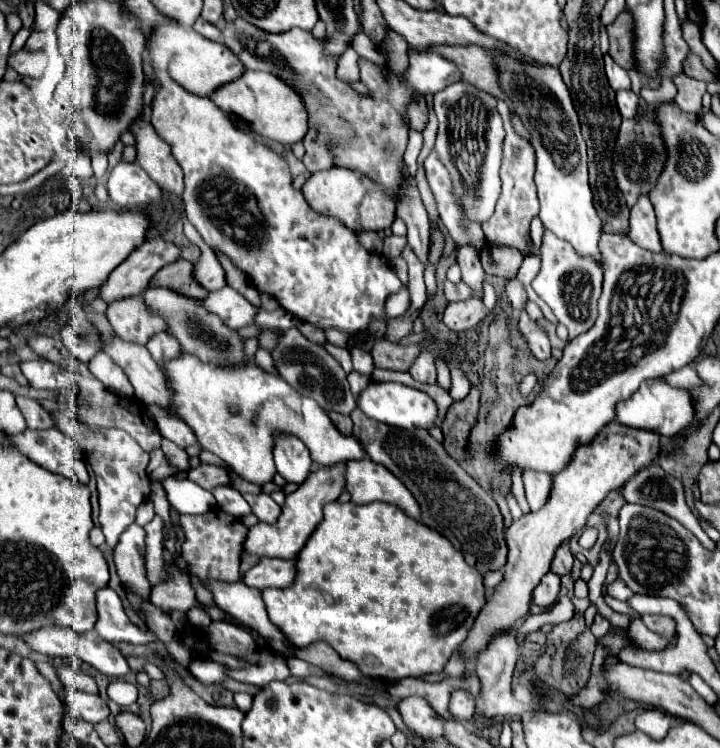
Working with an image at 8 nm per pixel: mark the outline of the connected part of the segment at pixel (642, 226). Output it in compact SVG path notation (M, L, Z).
M640 196L636 206L630 210L628 236L634 240L634 244L638 244L644 250L650 250L654 254L662 252L660 236L656 230L656 216L654 216L654 208L652 208L652 202L648 200L648 196Z

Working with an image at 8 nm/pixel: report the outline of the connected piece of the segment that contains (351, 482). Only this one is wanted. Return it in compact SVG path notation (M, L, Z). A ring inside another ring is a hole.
M368 458L350 460L346 462L346 466L346 490L350 492L352 502L388 502L402 508L402 512L420 522L420 508L414 496L408 492L408 488L404 488L404 484L396 476L392 476L392 472L388 472L388 468L384 468L382 464L374 464Z

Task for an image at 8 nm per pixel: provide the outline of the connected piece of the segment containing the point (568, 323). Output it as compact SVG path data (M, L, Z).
M548 230L544 232L544 244L540 248L540 256L542 256L542 268L532 282L532 288L552 308L558 322L568 328L570 338L576 338L576 336L588 332L588 328L592 328L592 324L596 322L596 316L598 316L596 304L598 304L598 298L602 292L600 266L590 258L578 256L568 242L556 238Z

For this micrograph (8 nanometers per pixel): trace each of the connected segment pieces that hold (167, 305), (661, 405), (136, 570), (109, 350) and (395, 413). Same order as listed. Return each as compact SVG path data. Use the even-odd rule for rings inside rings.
M148 288L148 292L144 294L144 300L156 314L160 314L168 320L168 324L170 324L168 332L178 338L178 342L182 344L182 352L194 354L200 360L214 362L218 366L242 364L246 360L244 352L242 352L244 340L236 334L236 330L230 330L228 326L224 326L224 322L218 316L208 314L202 306L202 302L188 300L172 290L166 290L166 288Z
M660 378L656 380L646 380L638 392L632 394L632 398L622 400L616 406L616 420L620 424L632 426L632 428L644 428L644 430L654 430L662 436L672 438L674 434L678 434L690 420L694 418L694 404L692 404L692 396L688 390L678 390L668 386L666 382L662 382Z
M130 524L114 548L114 562L120 580L146 598L150 596L150 582L144 570L144 536L138 524Z
M114 336L108 342L102 338L102 352L106 352L124 370L130 384L134 386L138 400L142 400L146 406L158 404L172 412L172 408L168 406L172 392L166 384L164 372L152 360L146 346L130 344Z
M370 382L360 394L358 394L358 408L372 420L390 424L390 426L398 426L398 428L432 428L438 420L438 410L436 404L430 396L426 396L424 392L398 384L398 382Z

